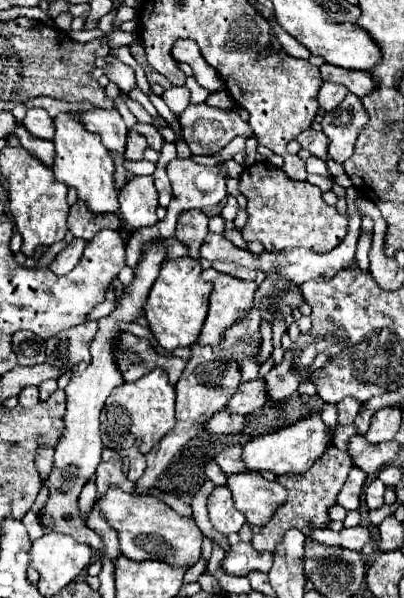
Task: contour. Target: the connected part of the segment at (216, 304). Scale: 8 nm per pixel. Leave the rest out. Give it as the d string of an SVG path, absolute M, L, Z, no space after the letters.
M215 268L203 270L203 278L215 282L215 298L209 300L207 320L203 324L197 344L209 344L219 354L219 342L225 328L239 320L243 310L253 306L253 294L257 290L257 284L237 280L235 276L217 272Z

